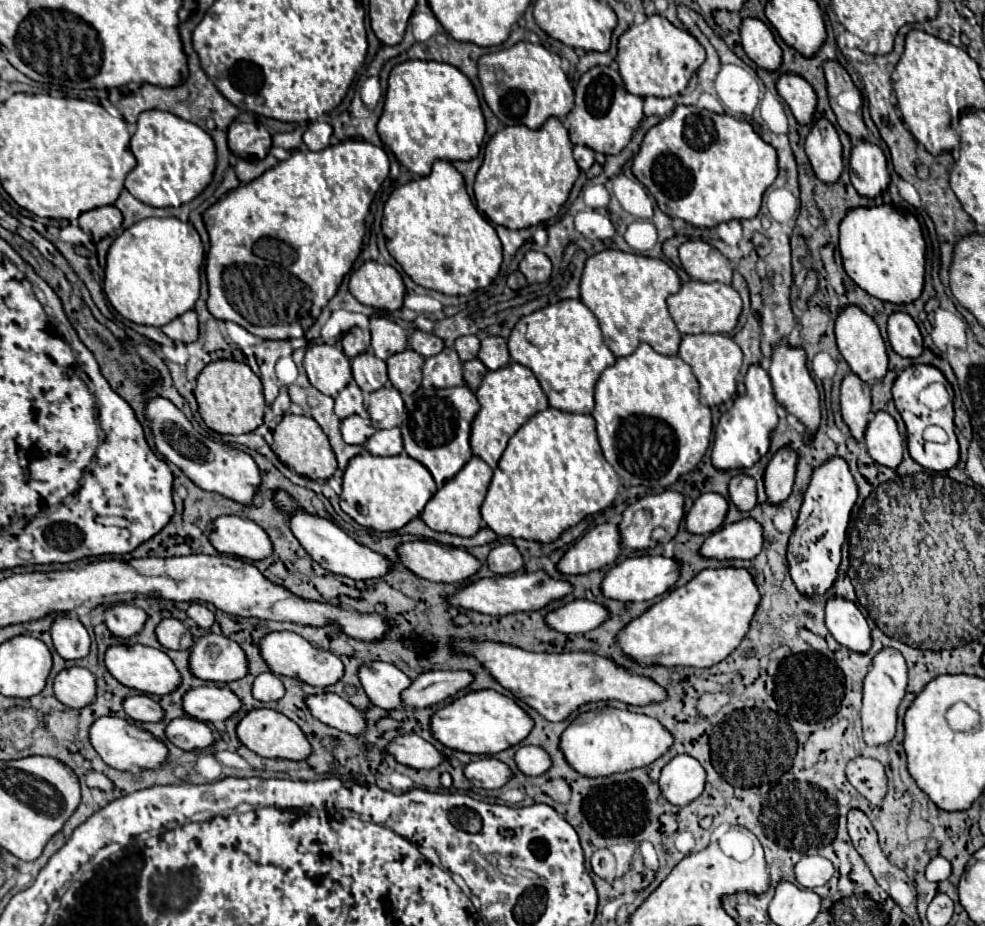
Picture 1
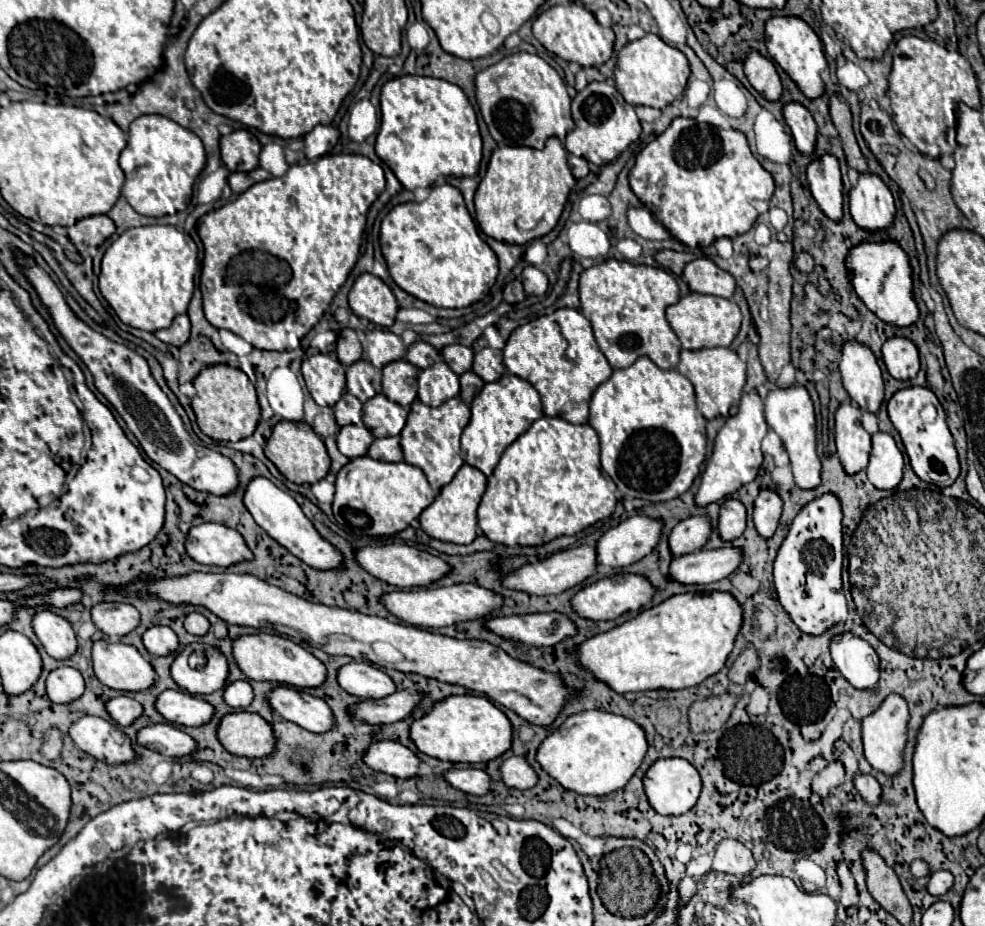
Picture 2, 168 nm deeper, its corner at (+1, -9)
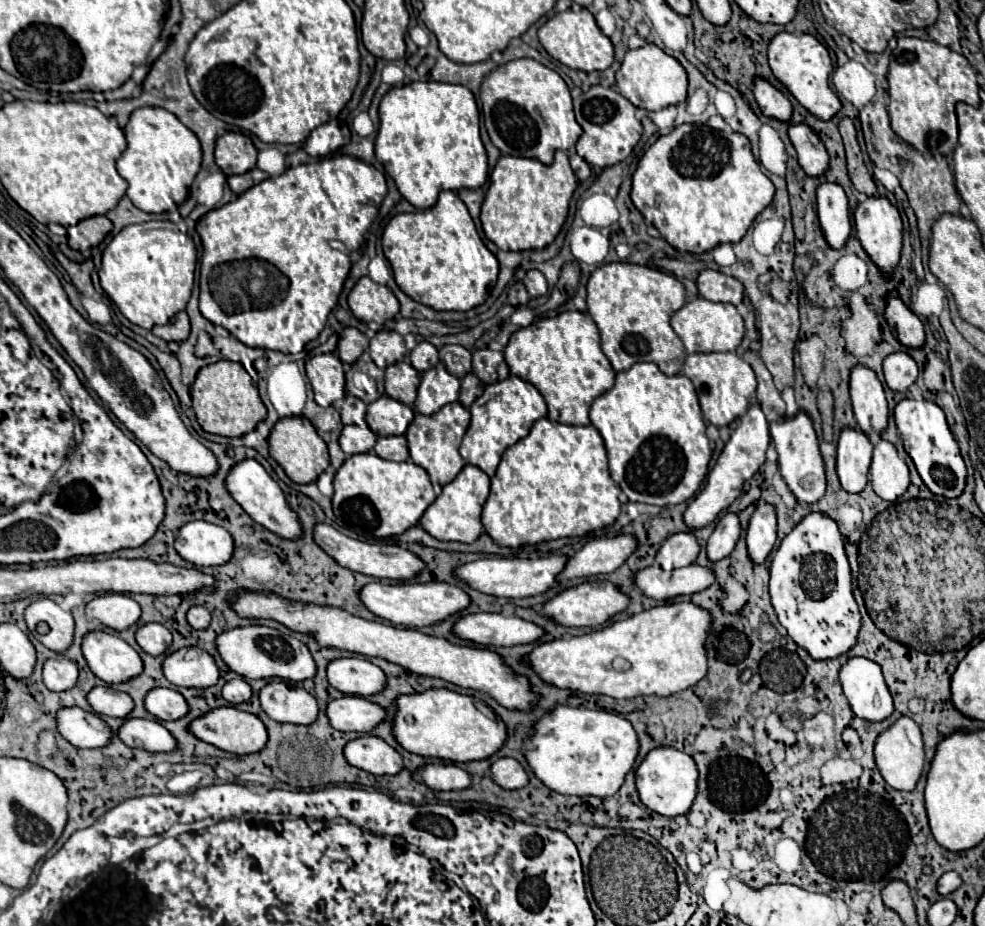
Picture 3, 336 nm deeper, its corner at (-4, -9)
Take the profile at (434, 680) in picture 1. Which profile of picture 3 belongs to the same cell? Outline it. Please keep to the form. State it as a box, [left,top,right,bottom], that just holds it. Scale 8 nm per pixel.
[325,696,385,734]

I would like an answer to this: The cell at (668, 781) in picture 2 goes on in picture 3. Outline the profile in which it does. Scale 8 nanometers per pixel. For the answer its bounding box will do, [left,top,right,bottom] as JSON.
[635,746,697,817]

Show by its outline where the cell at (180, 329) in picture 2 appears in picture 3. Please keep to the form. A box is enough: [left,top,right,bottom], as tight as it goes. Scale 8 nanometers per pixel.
[151,312,191,342]

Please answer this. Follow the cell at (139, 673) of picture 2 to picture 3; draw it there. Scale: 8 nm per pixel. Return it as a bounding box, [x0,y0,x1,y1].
[83,630,141,684]

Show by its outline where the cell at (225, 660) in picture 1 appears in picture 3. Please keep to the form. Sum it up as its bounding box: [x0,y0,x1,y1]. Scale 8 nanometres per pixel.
[163,648,219,688]

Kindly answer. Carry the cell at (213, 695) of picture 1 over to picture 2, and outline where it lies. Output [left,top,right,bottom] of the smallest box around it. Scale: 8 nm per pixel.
[156,690,214,726]

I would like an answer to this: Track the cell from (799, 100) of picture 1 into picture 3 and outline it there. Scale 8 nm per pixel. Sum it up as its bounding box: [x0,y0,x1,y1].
[789,124,829,178]

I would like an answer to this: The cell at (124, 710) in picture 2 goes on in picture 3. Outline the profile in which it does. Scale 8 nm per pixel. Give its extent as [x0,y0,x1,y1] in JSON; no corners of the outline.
[87,686,133,718]

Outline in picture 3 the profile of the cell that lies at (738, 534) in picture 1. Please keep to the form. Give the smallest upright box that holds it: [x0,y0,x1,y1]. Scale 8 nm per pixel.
[633,564,713,600]

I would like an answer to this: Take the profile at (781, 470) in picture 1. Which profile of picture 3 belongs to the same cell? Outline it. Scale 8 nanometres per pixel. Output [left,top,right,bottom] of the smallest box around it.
[745,504,777,564]

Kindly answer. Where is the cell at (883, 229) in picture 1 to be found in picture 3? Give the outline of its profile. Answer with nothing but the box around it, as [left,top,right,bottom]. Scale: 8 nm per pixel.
[885,292,925,348]

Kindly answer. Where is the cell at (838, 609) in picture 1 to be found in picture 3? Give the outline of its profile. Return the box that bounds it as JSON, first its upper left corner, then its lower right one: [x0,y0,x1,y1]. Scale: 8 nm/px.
[841,658,893,722]

